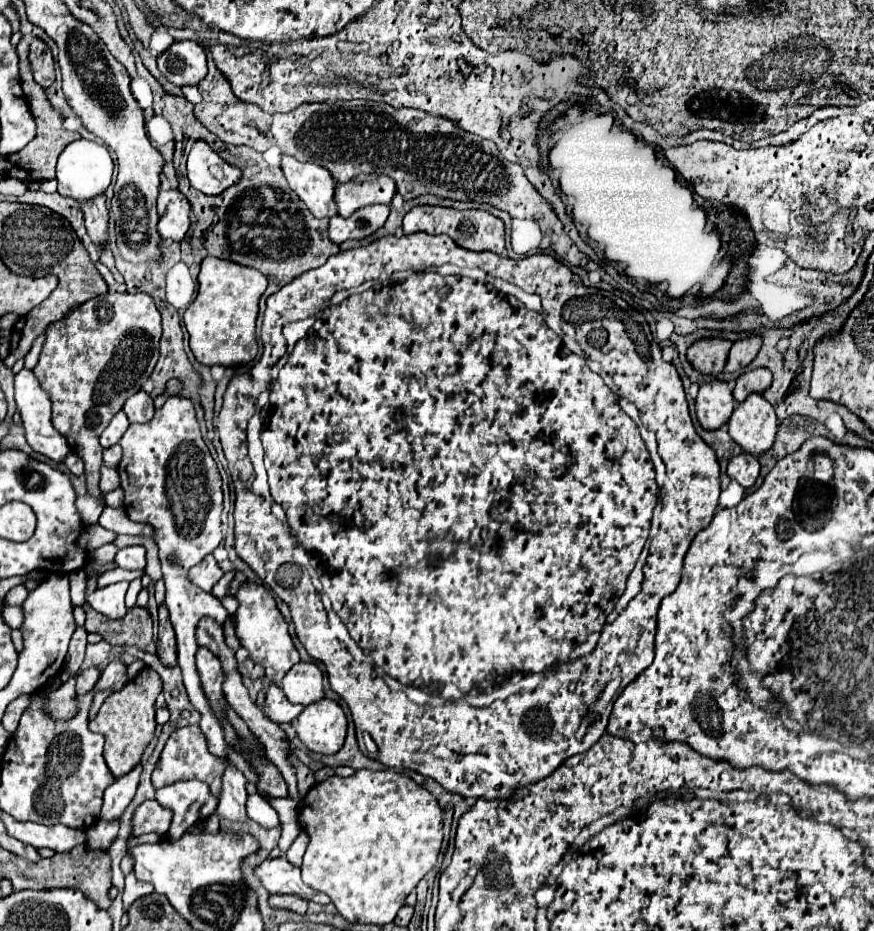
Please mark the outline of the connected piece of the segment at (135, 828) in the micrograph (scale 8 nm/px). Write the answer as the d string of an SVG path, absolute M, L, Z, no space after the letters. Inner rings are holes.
M144 801L132 815L132 835L144 835L144 833L156 833L164 835L170 827L172 811L164 809L158 801Z

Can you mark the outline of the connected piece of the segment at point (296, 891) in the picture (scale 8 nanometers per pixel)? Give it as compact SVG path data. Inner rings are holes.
M278 857L278 859L266 859L262 861L258 867L254 867L254 875L260 879L262 887L274 895L298 895L302 899L308 901L316 901L316 903L330 903L328 895L314 891L312 887L308 887L302 877L300 877L300 867L294 867L286 857Z

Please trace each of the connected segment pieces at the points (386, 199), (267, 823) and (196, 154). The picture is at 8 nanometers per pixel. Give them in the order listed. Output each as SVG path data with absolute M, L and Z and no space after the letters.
M370 175L360 179L350 179L346 183L336 185L336 205L342 217L352 215L356 209L374 205L374 203L390 203L396 193L396 183L388 175Z
M258 793L248 797L248 817L256 823L260 823L264 829L280 827L280 817L272 805L268 805Z
M196 139L188 153L190 185L206 195L218 195L240 179L240 171L228 165L204 139Z

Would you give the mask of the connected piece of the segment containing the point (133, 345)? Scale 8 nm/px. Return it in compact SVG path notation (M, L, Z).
M118 293L94 297L74 307L64 319L46 329L46 341L34 375L52 401L52 425L66 437L72 453L82 457L88 495L104 501L98 487L102 469L100 435L126 399L140 391L142 379L154 371L160 357L162 317L146 293Z

